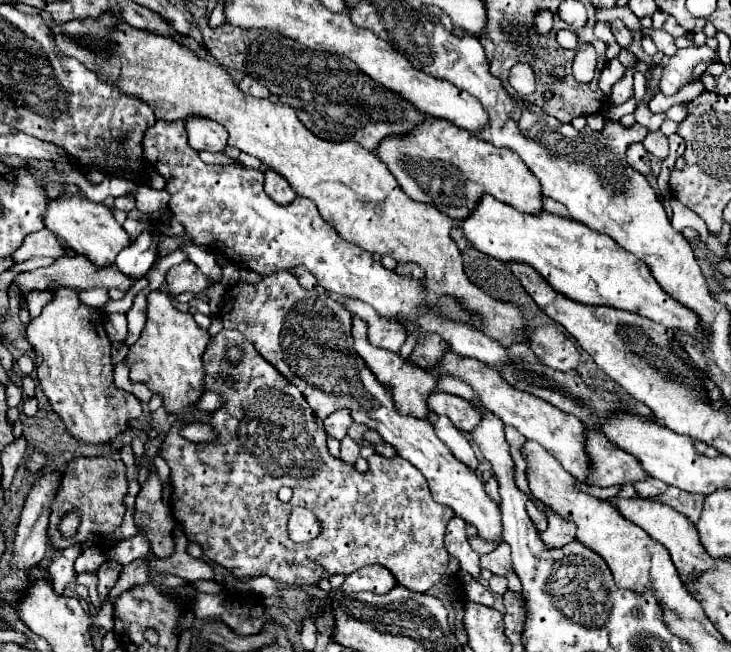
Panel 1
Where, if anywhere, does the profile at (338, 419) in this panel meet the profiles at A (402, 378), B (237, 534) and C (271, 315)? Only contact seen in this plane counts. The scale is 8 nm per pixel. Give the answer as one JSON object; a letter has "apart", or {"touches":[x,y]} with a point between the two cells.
{"A":"apart","B":{"touches":[325,431]},"C":{"touches":[340,409]}}

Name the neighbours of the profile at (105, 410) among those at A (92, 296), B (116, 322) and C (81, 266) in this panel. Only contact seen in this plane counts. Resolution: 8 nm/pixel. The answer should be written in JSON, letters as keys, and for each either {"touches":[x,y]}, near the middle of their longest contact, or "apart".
{"A":{"touches":[86,303]},"B":{"touches":[105,330]},"C":{"touches":[66,287]}}

